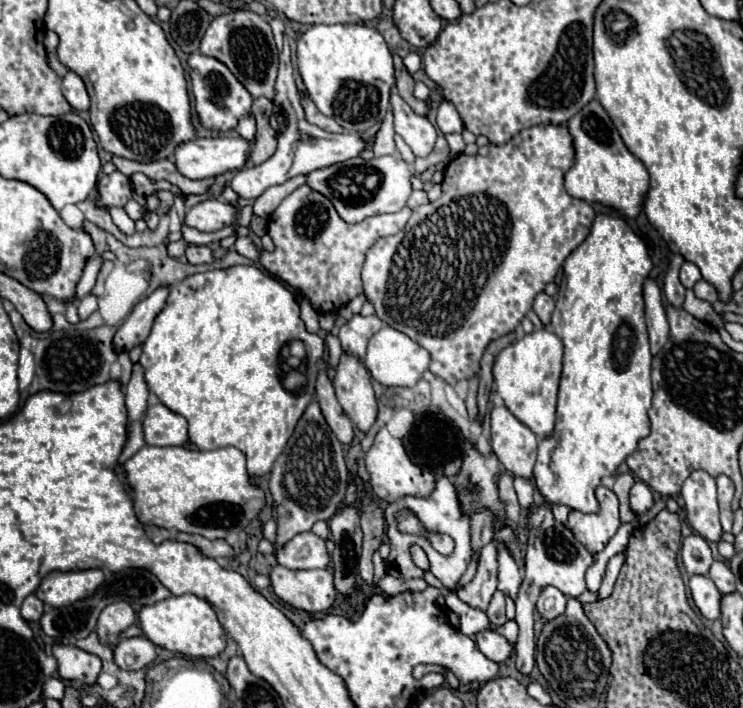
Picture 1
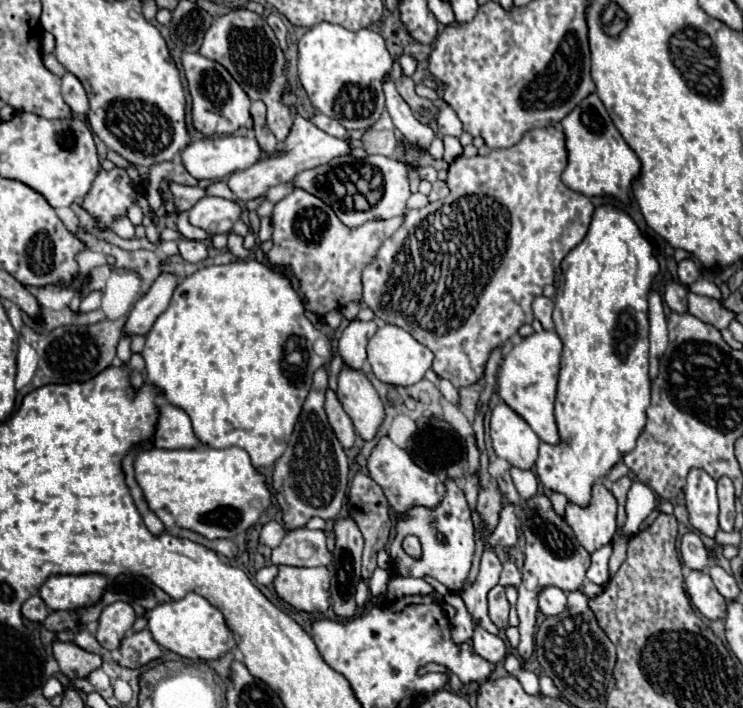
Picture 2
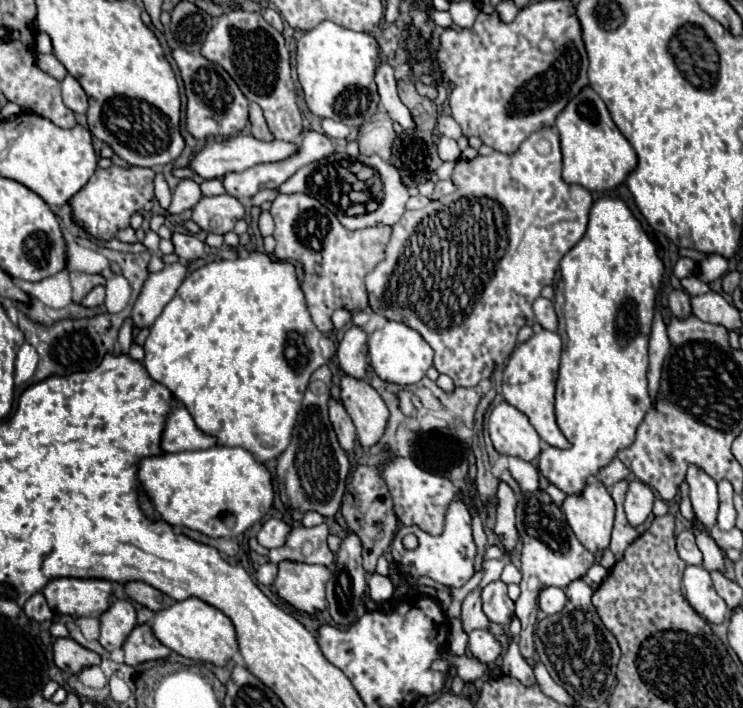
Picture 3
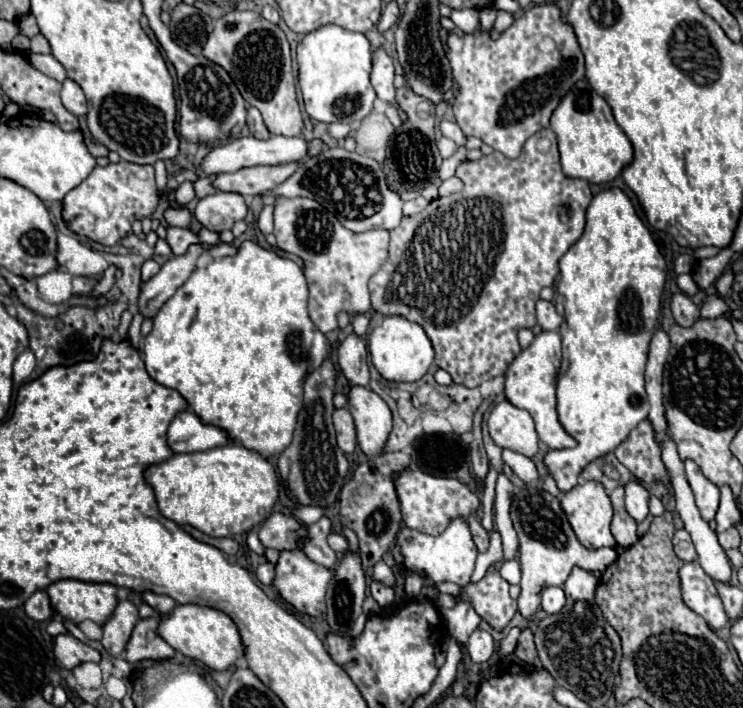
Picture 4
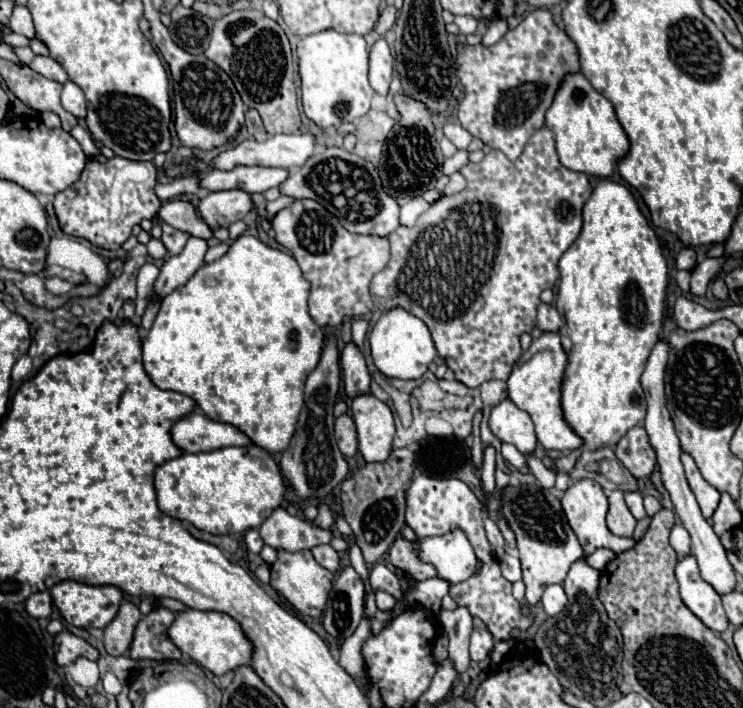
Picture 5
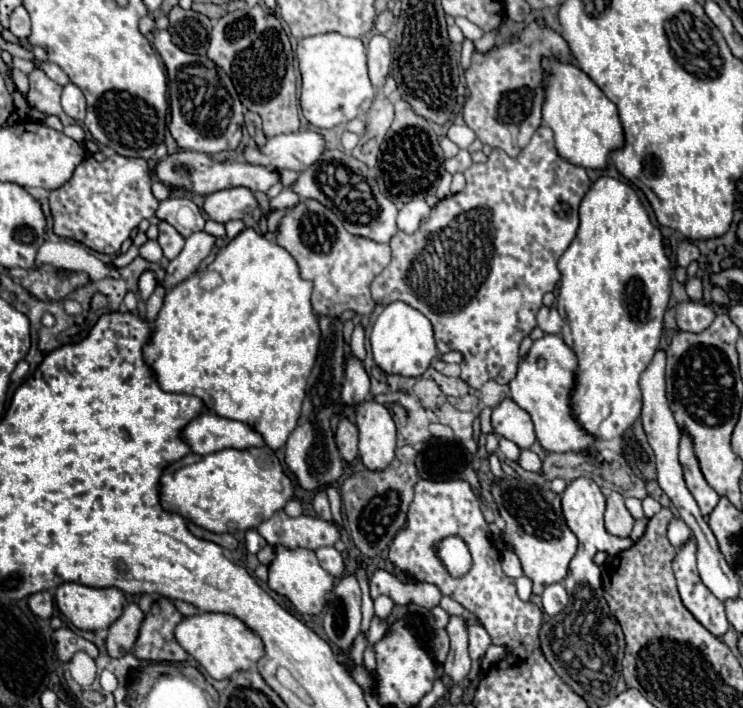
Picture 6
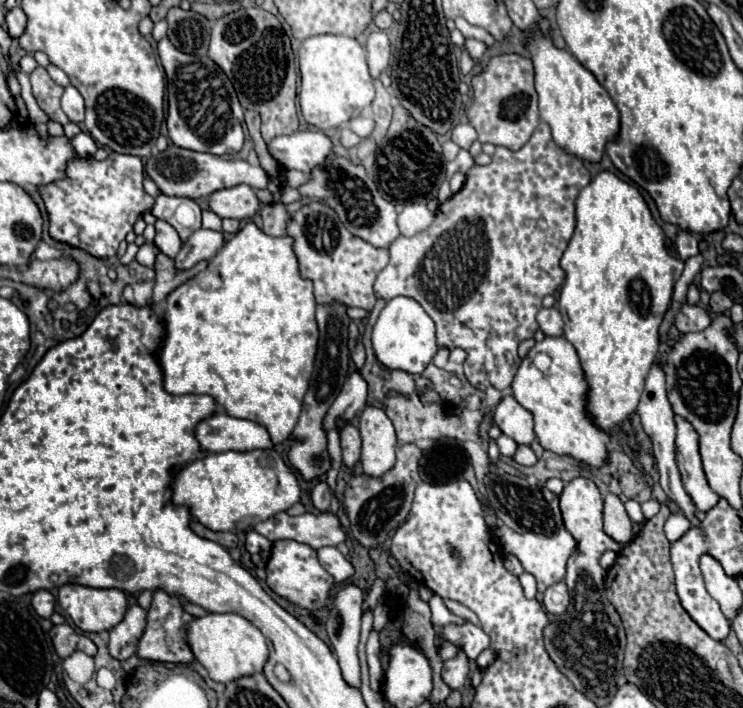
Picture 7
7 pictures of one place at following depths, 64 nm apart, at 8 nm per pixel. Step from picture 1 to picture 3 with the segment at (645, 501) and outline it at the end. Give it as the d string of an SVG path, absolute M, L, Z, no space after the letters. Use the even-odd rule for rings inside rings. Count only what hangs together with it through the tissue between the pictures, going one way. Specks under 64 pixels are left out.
M632 480L628 486L626 502L624 502L628 522L632 526L640 526L650 516L652 506L654 506L654 494L652 494L650 486L646 486L640 480ZM598 552L596 554L596 562L594 562L594 566L588 570L588 578L592 580L592 582L596 582L596 584L600 584L604 578L606 578L606 574L608 574L608 568L604 568L602 564L600 564L600 560L602 560L602 552Z

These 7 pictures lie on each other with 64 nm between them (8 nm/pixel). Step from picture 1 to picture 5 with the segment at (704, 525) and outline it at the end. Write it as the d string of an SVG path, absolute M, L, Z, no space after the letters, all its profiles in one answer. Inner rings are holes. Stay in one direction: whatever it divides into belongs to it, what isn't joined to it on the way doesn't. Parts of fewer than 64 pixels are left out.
M682 454L682 464L684 464L684 470L686 470L686 480L688 480L692 492L694 492L694 496L696 496L696 500L698 500L700 510L702 510L702 516L704 516L706 520L710 520L712 514L714 514L716 508L718 508L720 492L702 478L700 470L696 468L694 460L692 460L688 454Z

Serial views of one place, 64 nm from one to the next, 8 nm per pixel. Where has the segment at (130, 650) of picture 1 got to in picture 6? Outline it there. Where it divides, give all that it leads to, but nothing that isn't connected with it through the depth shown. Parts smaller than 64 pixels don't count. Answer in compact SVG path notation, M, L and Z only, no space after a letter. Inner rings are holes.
M158 598L152 610L144 616L138 640L132 654L140 660L154 662L182 662L188 654L174 640L174 628L182 620L182 614L172 606L168 598Z

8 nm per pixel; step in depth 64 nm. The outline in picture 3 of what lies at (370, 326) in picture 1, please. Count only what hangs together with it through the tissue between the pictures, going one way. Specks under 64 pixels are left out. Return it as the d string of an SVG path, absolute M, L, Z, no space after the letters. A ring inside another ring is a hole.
M352 326L338 344L338 364L348 376L354 378L366 376L366 358L368 358L366 340L368 334L364 332L364 328Z

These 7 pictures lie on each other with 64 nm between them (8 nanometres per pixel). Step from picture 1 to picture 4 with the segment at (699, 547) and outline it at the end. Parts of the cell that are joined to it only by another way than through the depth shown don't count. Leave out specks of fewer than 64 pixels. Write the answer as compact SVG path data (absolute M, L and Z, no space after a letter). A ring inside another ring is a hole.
M676 530L676 534L674 534L674 552L684 562L694 562L698 558L696 548L692 544L692 538L686 530Z

